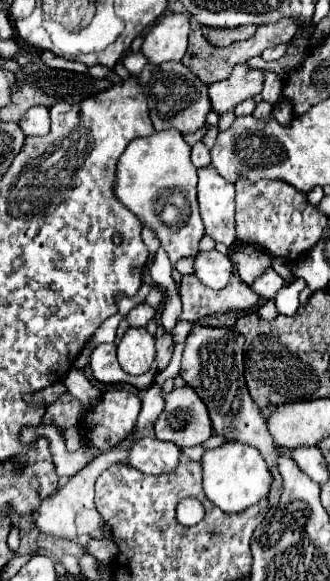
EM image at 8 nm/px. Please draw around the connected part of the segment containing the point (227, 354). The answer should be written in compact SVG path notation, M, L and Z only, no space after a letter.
M195 324L183 350L181 378L189 386L193 386L195 392L201 396L201 400L207 404L215 434L255 446L263 454L269 468L273 468L277 464L277 448L267 430L267 422L261 416L259 406L255 406L253 398L249 396L245 384L243 344L245 338L233 328L209 328Z

